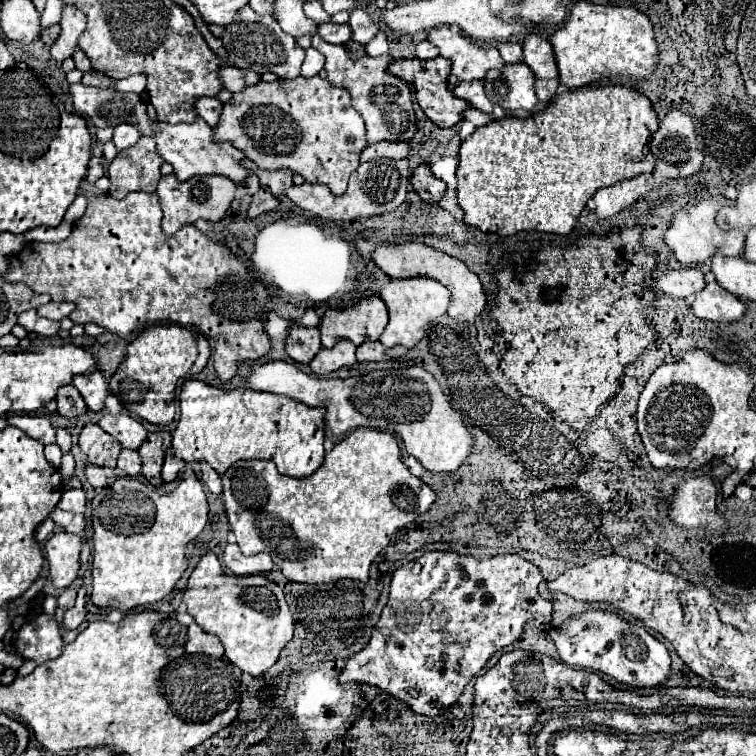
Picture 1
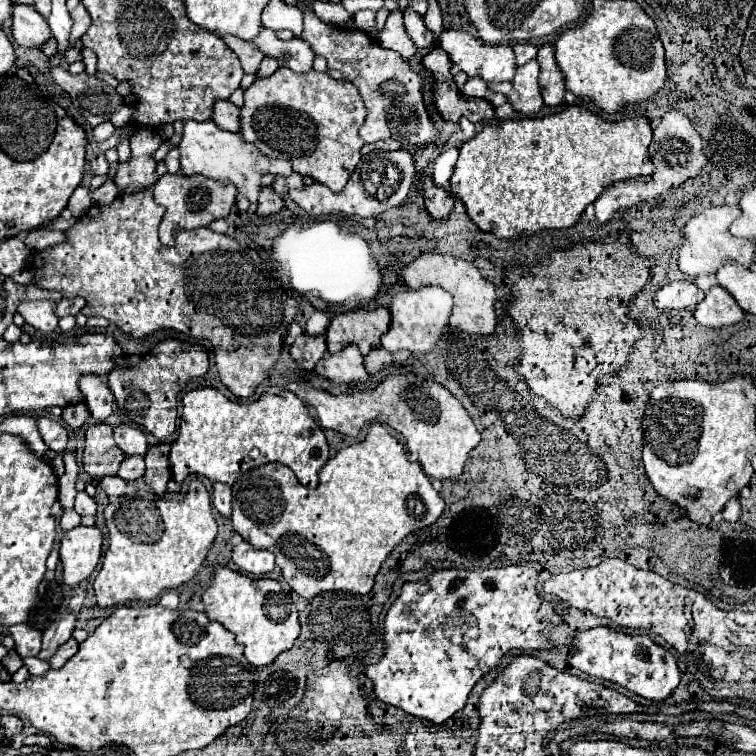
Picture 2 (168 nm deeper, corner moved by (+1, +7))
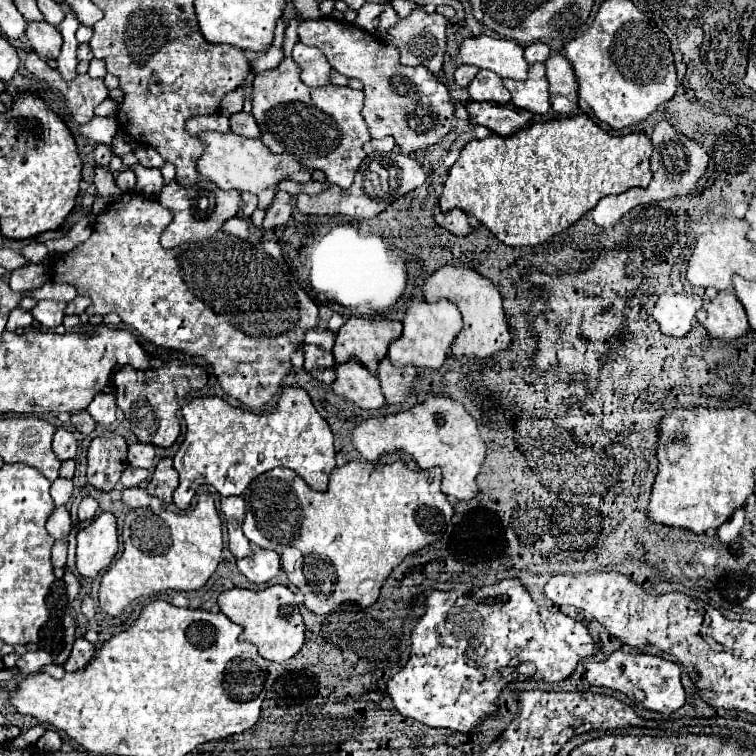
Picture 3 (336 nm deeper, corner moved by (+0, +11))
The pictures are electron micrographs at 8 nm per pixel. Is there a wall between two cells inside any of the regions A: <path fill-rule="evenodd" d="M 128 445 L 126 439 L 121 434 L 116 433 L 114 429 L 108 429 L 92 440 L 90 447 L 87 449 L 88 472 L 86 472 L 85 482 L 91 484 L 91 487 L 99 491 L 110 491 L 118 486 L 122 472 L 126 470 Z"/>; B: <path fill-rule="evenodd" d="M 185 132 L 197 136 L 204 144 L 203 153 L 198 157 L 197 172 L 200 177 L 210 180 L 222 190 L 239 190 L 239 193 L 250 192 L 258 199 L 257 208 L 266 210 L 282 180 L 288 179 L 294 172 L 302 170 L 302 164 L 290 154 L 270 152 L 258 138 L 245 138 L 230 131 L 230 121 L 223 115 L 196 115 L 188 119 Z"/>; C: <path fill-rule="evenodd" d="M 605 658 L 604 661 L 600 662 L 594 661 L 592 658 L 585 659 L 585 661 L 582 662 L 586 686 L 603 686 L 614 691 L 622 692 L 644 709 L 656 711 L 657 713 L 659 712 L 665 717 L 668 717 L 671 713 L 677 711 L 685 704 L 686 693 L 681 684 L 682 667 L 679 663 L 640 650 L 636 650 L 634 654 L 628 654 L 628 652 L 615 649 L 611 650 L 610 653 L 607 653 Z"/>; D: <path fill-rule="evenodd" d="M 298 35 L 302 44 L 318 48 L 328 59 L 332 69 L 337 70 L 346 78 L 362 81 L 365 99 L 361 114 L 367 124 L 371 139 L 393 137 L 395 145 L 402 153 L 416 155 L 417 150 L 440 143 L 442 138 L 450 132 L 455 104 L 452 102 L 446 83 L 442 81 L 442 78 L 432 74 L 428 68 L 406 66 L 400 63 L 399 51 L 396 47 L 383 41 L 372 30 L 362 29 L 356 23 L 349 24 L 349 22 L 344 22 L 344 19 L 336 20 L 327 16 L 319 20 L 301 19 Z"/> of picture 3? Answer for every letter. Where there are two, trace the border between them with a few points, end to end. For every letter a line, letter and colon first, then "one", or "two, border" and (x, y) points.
A: one
B: two, border (229, 131), (201, 130), (196, 135)
C: one
D: one

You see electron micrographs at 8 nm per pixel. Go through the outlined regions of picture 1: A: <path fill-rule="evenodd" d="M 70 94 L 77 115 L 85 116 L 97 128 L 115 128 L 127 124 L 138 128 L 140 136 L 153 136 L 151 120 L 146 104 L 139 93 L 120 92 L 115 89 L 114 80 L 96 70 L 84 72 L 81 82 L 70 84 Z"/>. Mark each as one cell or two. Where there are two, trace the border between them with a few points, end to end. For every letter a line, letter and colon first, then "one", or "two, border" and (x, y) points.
A: two, border (80, 82), (86, 85), (103, 87), (113, 85)

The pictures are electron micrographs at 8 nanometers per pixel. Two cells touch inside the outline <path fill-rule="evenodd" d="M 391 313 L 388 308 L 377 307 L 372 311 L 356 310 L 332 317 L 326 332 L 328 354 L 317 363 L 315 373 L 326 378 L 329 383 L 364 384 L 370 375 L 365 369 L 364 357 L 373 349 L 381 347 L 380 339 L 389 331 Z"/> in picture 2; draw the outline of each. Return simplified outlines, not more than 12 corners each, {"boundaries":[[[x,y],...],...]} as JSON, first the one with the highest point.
{"boundaries":[[[384,307],[335,315],[328,354],[353,344],[365,357],[381,347],[391,313]],[[353,344],[325,354],[314,371],[335,385],[370,378]]]}

